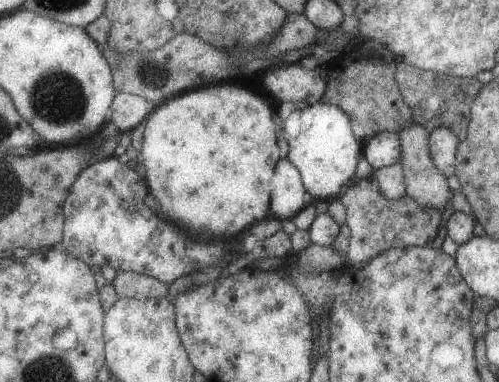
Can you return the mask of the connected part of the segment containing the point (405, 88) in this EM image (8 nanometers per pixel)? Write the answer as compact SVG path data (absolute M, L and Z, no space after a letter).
M405 61L396 64L395 82L405 104L412 110L413 122L420 124L426 131L437 127L448 128L460 143L466 135L470 115L470 104L483 86L475 78L460 79L433 71L422 71Z

